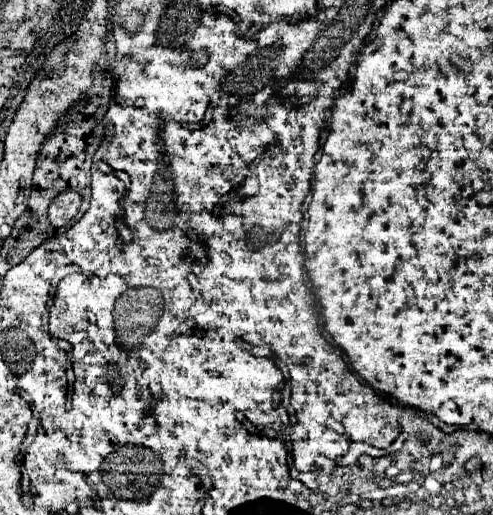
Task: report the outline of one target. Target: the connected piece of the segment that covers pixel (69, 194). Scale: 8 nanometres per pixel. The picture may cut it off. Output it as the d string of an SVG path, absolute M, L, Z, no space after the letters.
M73 190L64 191L52 200L48 208L48 218L56 228L63 227L79 211L82 203L81 195Z

